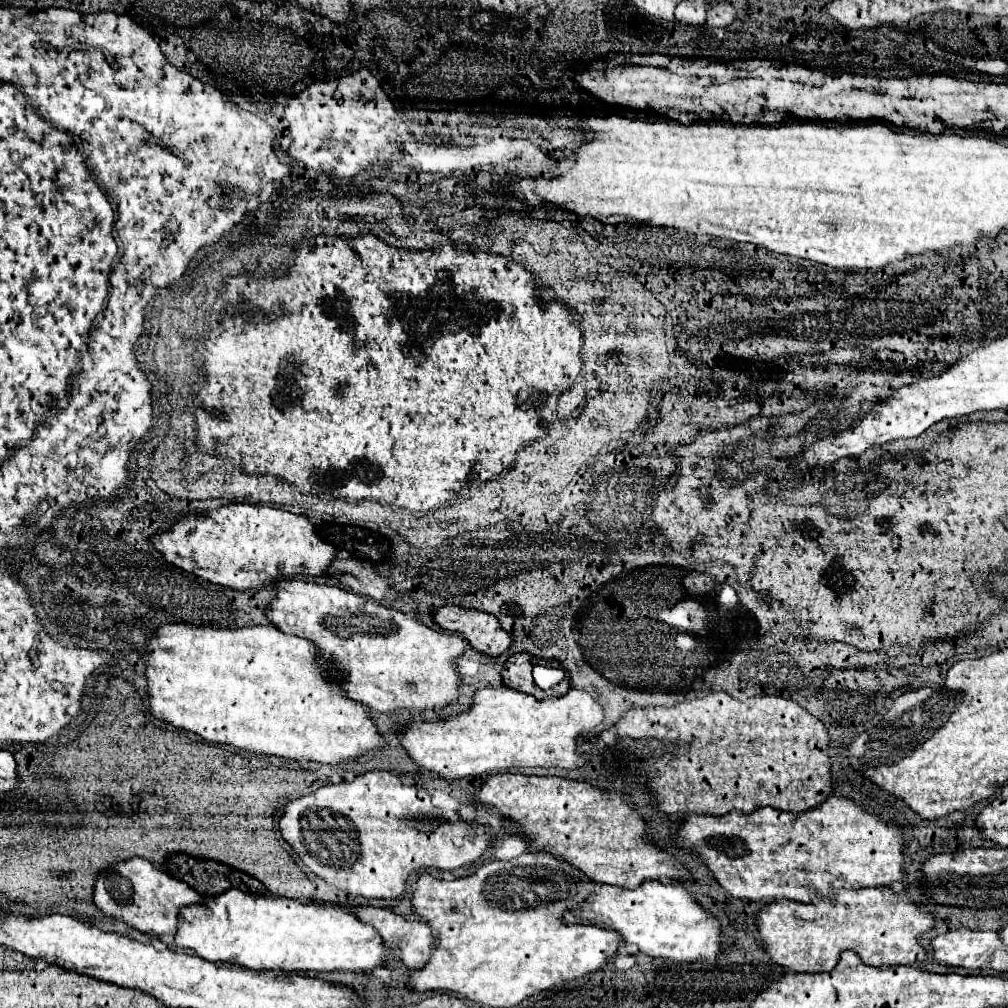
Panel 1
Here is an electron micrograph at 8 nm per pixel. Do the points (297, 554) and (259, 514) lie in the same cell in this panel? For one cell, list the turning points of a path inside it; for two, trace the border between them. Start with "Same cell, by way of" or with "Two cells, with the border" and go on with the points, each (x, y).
Same cell, by way of (264, 547)

